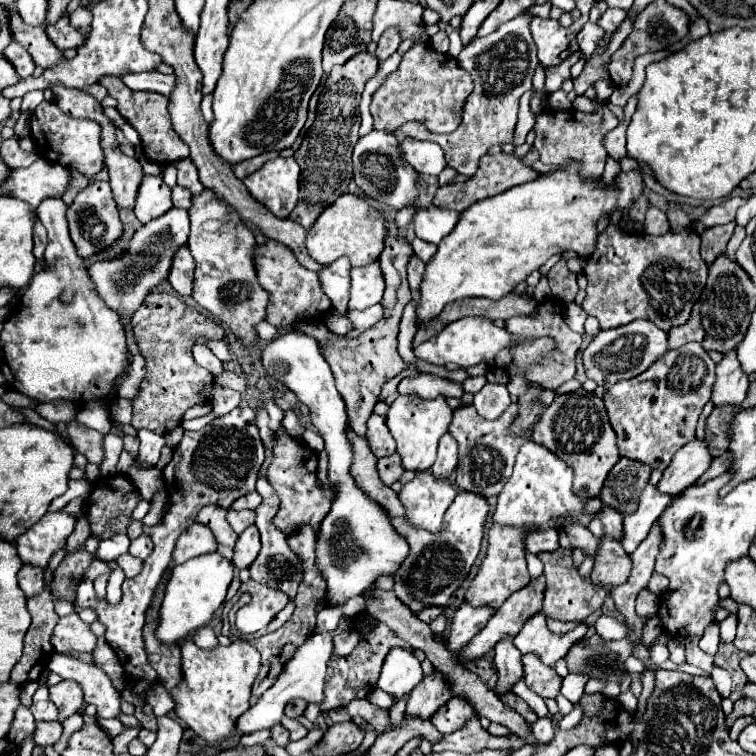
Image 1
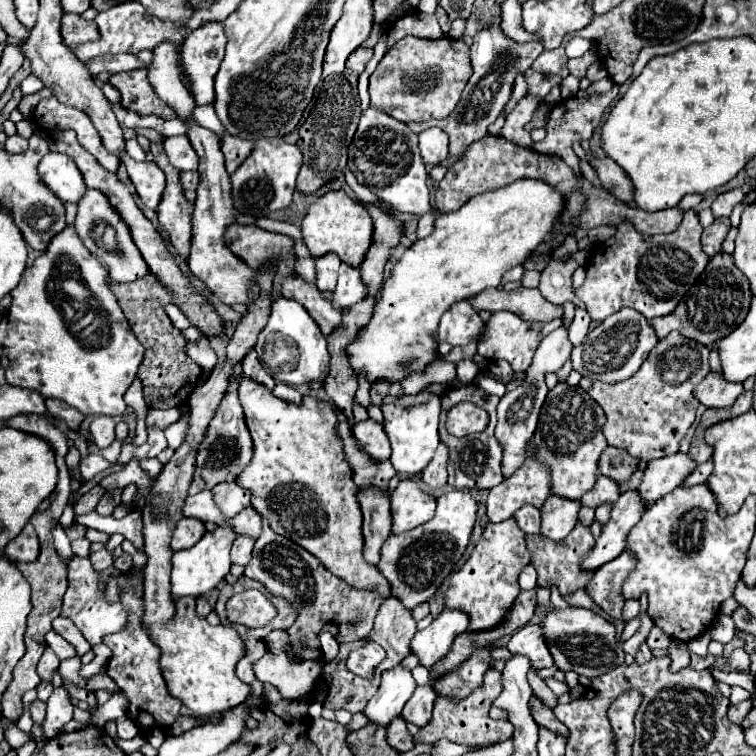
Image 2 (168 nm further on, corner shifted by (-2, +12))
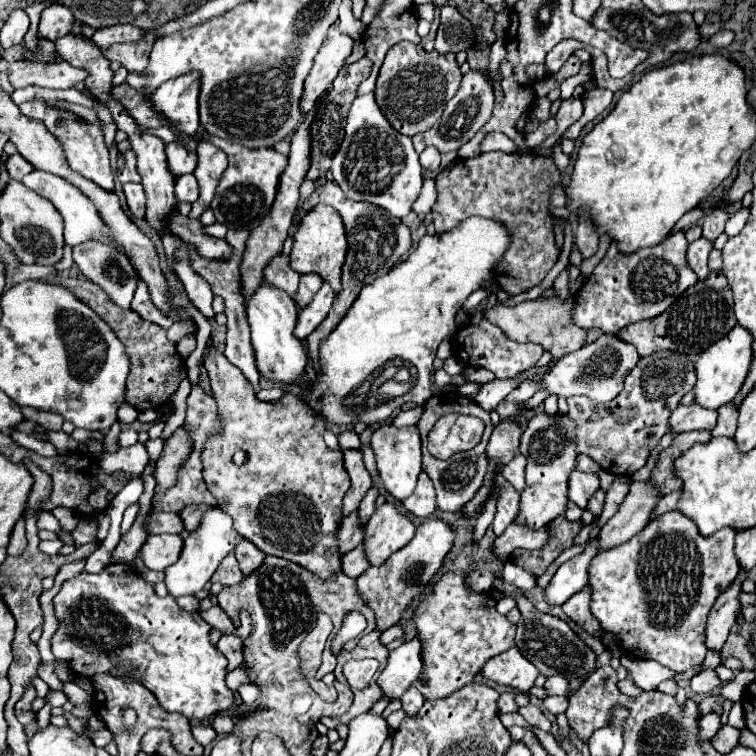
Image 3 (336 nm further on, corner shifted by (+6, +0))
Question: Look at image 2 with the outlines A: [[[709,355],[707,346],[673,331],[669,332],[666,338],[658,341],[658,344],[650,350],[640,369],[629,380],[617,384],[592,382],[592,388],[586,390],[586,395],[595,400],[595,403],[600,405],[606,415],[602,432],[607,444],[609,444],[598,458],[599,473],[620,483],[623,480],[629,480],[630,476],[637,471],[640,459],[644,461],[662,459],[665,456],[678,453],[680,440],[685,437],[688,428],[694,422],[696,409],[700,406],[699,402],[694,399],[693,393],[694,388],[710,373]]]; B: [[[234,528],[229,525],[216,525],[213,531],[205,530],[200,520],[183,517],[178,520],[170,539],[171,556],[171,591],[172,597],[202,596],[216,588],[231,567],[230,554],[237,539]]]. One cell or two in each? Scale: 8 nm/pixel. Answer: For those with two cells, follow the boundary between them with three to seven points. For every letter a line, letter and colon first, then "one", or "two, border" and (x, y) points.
A: two, border (609, 445), (621, 448), (639, 459)
B: two, border (206, 530), (190, 547), (173, 552)

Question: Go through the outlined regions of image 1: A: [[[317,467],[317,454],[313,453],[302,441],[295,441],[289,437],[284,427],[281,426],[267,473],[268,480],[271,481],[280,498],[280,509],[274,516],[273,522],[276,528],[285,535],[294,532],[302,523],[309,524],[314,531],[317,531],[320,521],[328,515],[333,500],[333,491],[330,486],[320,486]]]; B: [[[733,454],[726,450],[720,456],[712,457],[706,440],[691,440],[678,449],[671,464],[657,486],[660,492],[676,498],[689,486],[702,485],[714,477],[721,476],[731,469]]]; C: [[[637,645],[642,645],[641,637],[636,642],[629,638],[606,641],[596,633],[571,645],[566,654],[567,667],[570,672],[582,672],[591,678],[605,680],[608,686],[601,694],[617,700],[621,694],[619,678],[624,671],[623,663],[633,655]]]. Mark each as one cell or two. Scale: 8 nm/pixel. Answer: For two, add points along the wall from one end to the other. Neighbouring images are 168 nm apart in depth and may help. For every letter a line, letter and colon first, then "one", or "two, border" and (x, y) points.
A: one
B: two, border (713, 457), (709, 466), (695, 484)
C: one

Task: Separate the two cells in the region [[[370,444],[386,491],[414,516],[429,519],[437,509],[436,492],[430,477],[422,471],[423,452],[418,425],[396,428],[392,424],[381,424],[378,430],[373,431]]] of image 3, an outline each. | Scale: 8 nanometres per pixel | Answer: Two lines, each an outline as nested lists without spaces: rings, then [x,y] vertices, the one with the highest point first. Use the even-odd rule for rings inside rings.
[[[381,424],[378,430],[374,430],[370,440],[374,455],[376,455],[376,465],[381,482],[386,491],[395,500],[404,500],[410,497],[416,489],[418,477],[422,471],[422,443],[418,425],[404,428],[396,428],[392,424]]]
[[[426,472],[420,473],[414,493],[401,502],[405,510],[423,520],[429,519],[435,513],[437,509],[436,492]]]

